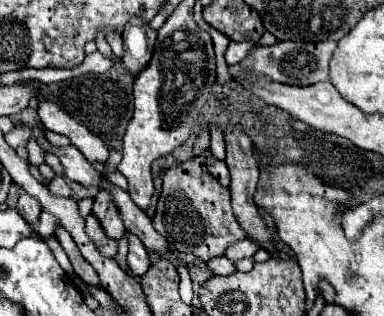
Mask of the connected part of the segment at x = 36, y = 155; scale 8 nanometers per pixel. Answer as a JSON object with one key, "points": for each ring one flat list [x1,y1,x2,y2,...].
{"points":[[30,139,27,143,28,161,31,165,39,166,44,163,46,152,38,145,35,139]]}

